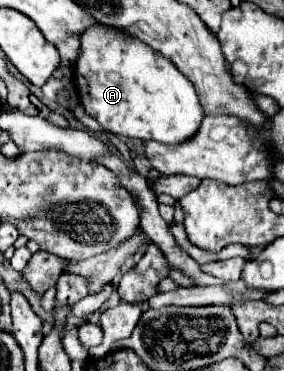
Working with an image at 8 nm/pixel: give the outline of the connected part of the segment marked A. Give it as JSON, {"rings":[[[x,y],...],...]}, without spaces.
{"rings":[[[96,23],[80,35],[80,51],[74,63],[72,81],[84,111],[106,131],[142,141],[182,143],[190,139],[204,117],[194,85],[176,65],[158,55],[138,37]]]}

